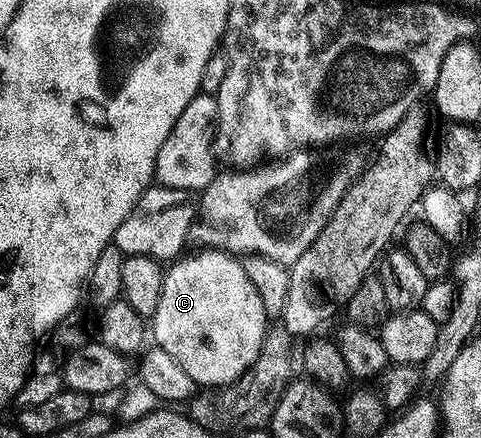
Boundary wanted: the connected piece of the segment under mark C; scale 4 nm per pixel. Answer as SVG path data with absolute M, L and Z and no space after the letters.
M199 249L196 255L184 254L166 268L161 285L161 301L149 323L154 346L165 349L200 387L223 387L240 379L255 363L269 330L269 316L236 256L218 249Z

